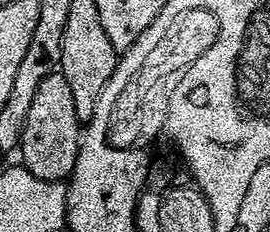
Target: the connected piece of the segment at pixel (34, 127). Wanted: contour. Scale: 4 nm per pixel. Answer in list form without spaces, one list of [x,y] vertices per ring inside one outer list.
[[[60,72],[44,76],[40,80],[40,88],[36,88],[36,96],[32,96],[32,105],[28,108],[28,120],[24,120],[24,132],[20,143],[21,165],[25,166],[32,176],[40,176],[40,180],[60,182],[69,179],[78,159],[80,145],[80,123],[76,116],[76,104],[72,100],[72,88],[68,88],[68,80]]]

